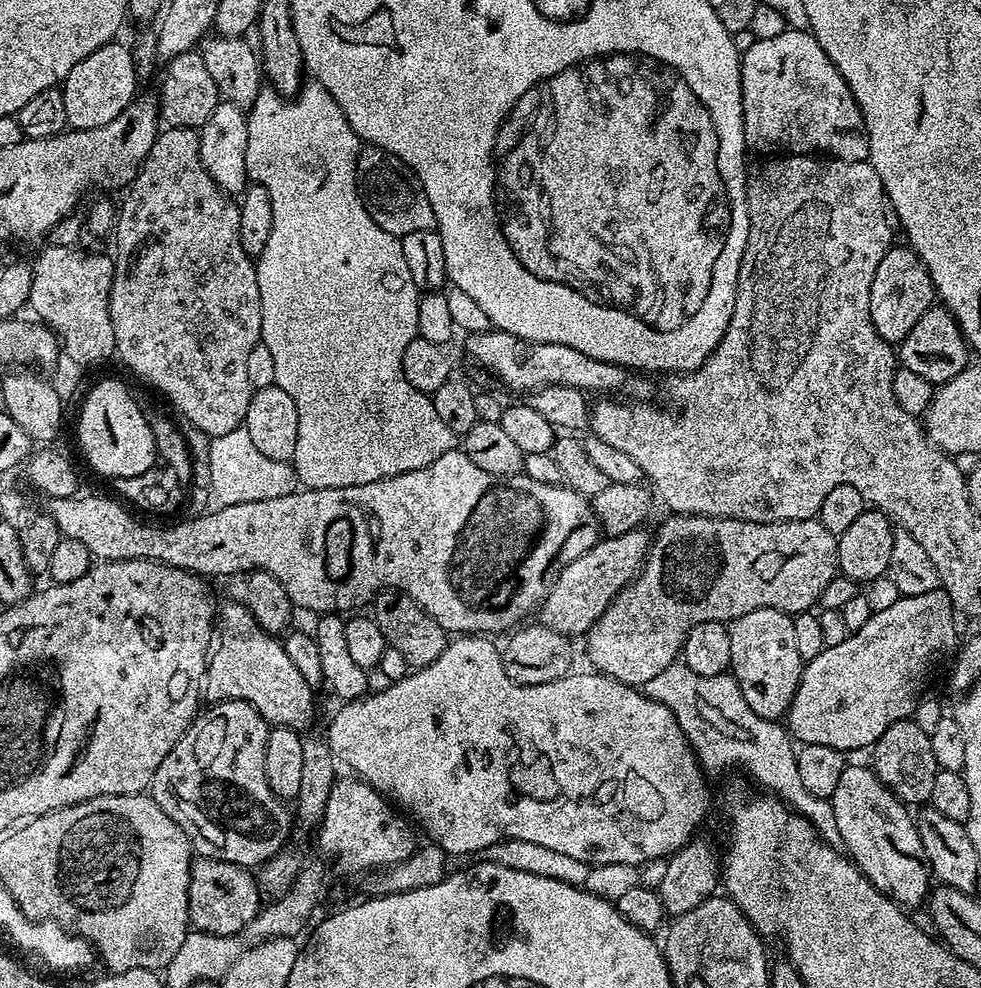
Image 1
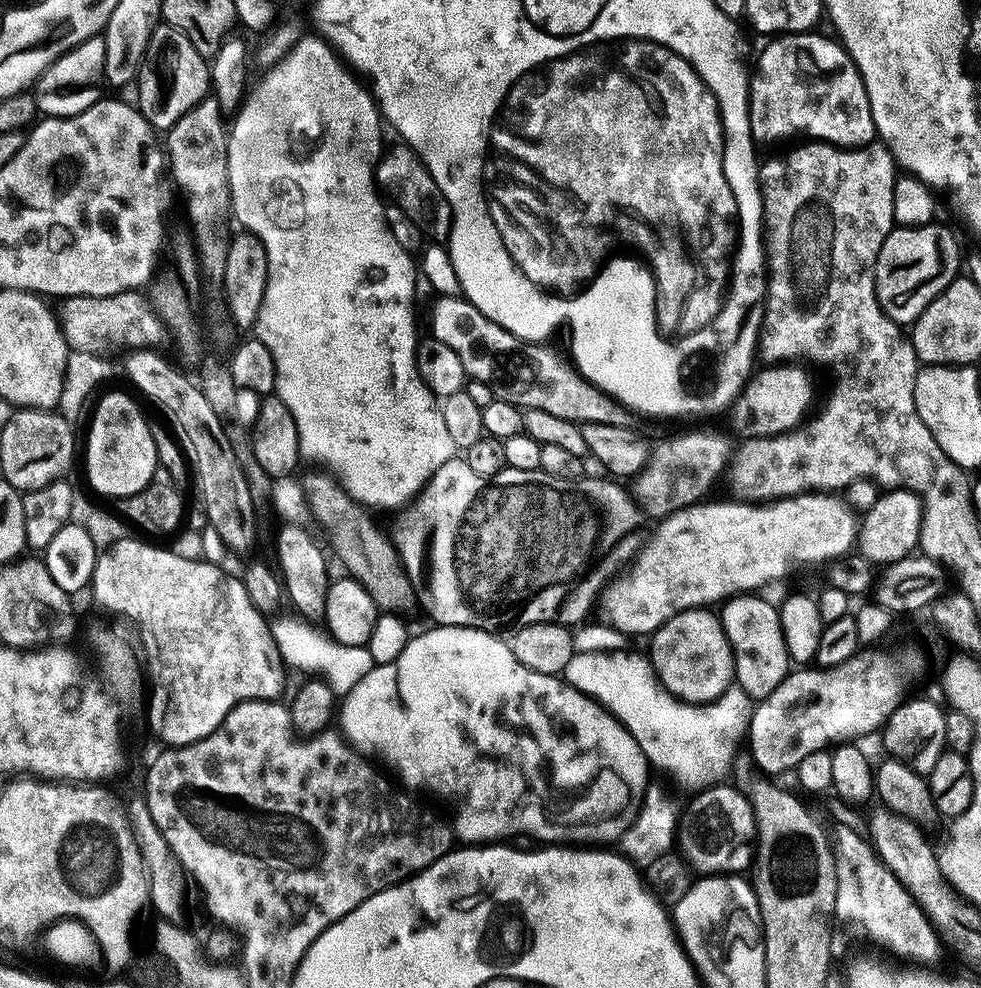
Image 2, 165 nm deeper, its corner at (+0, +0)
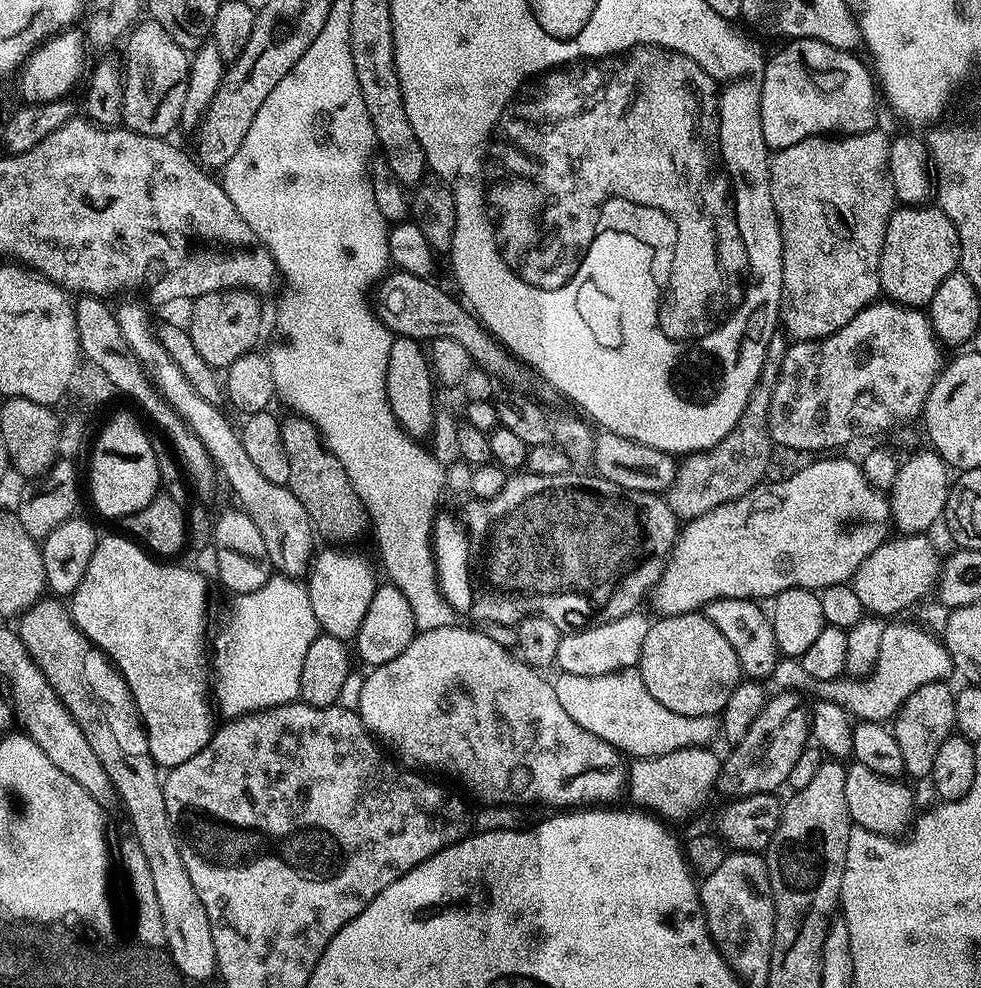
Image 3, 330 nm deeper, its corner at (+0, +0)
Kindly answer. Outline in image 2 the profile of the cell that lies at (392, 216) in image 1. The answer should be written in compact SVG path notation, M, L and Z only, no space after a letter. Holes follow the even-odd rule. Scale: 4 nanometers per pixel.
M407 146L399 147L393 152L385 151L377 160L374 173L377 185L392 195L391 203L400 208L405 220L419 225L425 233L432 232L433 241L447 241L452 230L452 207L446 202L446 198L440 195L434 178L419 156Z

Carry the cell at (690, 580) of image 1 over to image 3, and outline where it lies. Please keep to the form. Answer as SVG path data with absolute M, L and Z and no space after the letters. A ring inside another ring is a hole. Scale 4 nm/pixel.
M900 534L882 544L864 563L863 569L856 572L852 579L854 588L867 613L881 618L890 618L903 608L912 608L919 600L933 595L941 579L942 556L924 534Z

